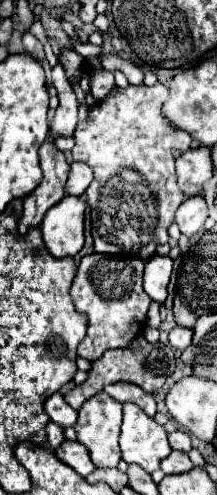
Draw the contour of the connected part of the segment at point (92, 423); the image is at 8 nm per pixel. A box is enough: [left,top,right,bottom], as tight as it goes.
[75,391,123,467]

